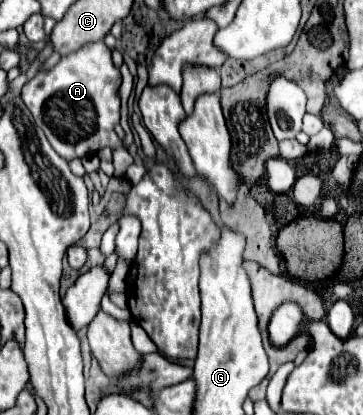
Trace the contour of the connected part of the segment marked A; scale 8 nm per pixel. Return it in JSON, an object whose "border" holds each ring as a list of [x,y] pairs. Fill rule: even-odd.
{"border":[[[93,42],[63,56],[51,70],[37,72],[23,86],[21,98],[53,150],[69,162],[73,158],[83,158],[85,154],[95,154],[105,146],[121,150],[121,140],[113,130],[119,122],[121,108],[119,86],[121,72],[111,62],[111,50],[103,42]]]}

